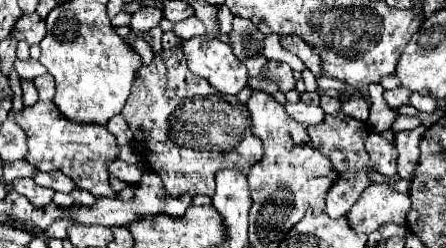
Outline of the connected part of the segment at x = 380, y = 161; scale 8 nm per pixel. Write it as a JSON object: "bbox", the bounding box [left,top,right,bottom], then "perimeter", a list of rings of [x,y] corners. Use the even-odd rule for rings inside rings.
{"bbox":[366,132,396,178],"perimeter":[[[372,132],[366,140],[366,150],[376,172],[380,172],[386,178],[396,176],[396,148],[392,146],[392,142]]]}

